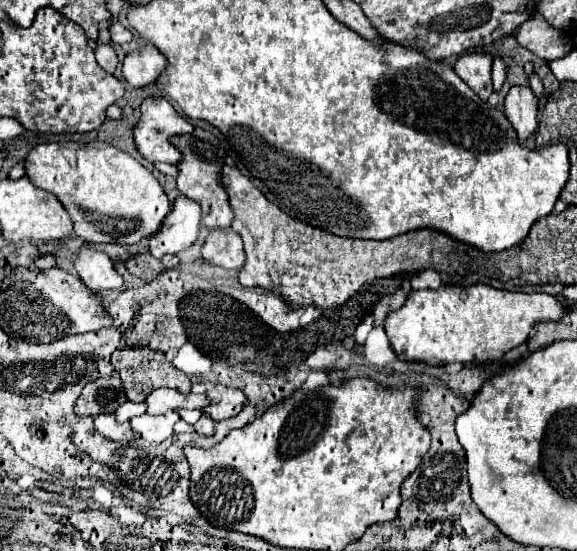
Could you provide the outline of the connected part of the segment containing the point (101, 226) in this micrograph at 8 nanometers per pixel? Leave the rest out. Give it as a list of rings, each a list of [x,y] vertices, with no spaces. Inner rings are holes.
[[[102,141],[42,143],[28,153],[26,175],[64,203],[74,221],[74,233],[88,243],[136,245],[156,235],[174,207],[152,171]]]

